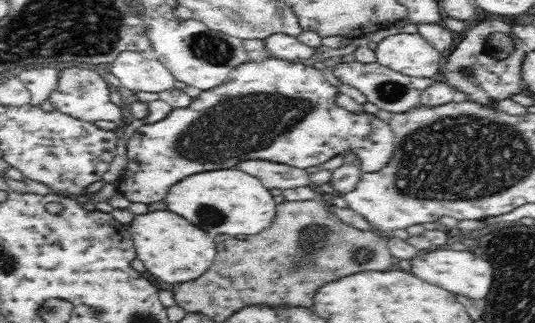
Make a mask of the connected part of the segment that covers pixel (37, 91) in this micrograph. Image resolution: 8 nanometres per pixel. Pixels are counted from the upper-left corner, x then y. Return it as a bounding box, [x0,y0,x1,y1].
[18,68,60,105]

